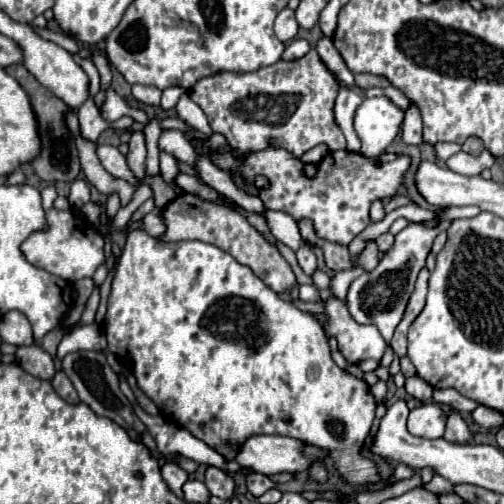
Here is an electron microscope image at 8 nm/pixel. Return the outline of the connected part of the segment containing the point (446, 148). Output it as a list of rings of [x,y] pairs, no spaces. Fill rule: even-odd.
[[[436,142],[432,148],[434,148],[434,154],[438,160],[448,160],[452,154],[460,152],[460,146],[454,142]]]

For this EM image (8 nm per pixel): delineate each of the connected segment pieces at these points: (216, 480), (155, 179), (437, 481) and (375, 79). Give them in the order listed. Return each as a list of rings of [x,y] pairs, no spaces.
[[[216,466],[206,468],[204,484],[212,492],[212,496],[218,496],[222,500],[230,500],[234,496],[234,488],[236,488],[234,478],[228,472],[224,472],[224,470],[216,468]]]
[[[146,174],[144,184],[148,184],[152,188],[154,203],[157,208],[163,209],[176,197],[174,190],[162,180],[160,174],[158,176]]]
[[[434,476],[432,482],[424,484],[424,488],[428,488],[430,492],[436,492],[436,494],[450,494],[450,492],[454,492],[454,484],[444,480],[442,476]]]
[[[356,74],[356,86],[366,90],[366,88],[372,88],[372,86],[380,86],[380,88],[386,88],[390,82],[384,78],[384,76],[374,76],[374,74]]]

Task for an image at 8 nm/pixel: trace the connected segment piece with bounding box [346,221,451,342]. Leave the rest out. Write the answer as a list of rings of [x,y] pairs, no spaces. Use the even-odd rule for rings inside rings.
[[[443,221],[440,228],[424,228],[422,224],[412,222],[408,228],[404,228],[400,234],[396,234],[396,242],[392,248],[382,256],[382,262],[378,264],[376,270],[364,272],[360,278],[356,278],[348,290],[348,308],[354,316],[356,322],[360,324],[376,324],[380,334],[384,336],[386,342],[390,342],[394,328],[402,320],[404,308],[408,304],[408,296],[412,294],[416,276],[420,268],[424,268],[426,256],[432,248],[432,240],[436,238],[438,232],[447,231],[451,221]]]

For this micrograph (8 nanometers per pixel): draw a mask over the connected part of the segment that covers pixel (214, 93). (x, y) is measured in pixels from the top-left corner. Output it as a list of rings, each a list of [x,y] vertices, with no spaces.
[[[312,48],[298,60],[280,60],[268,68],[260,68],[260,72],[248,72],[248,76],[222,72],[204,78],[188,94],[208,116],[212,130],[222,134],[234,150],[252,154],[276,146],[300,158],[318,144],[326,144],[330,150],[346,148],[346,138],[334,120],[338,88],[340,84]]]

